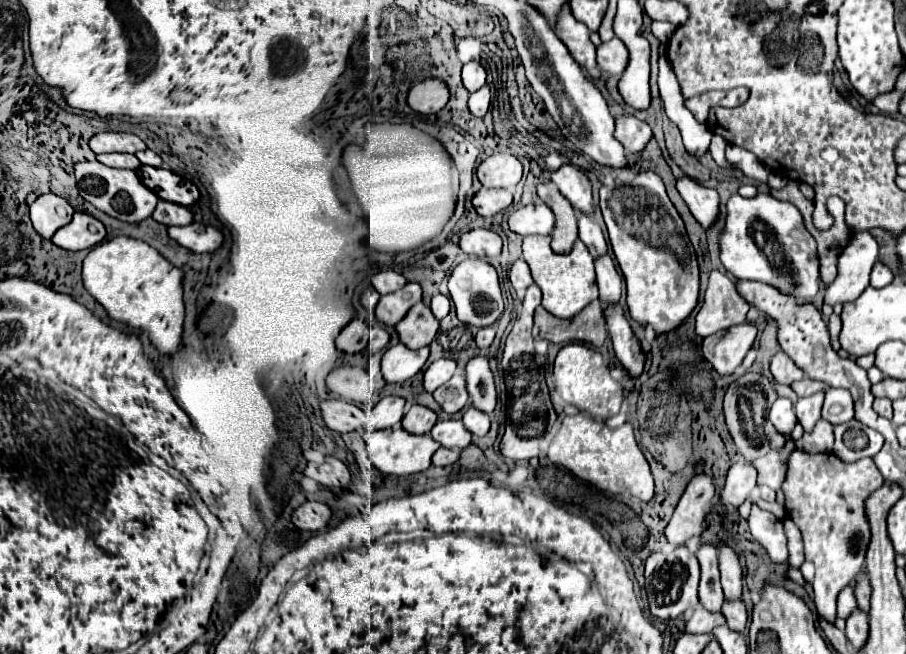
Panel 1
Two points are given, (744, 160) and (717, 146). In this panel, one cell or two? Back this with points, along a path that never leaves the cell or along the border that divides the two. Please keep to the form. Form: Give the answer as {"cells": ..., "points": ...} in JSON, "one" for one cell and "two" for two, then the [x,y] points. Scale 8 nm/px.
{"cells":"two","points":[[727,143],[725,148],[726,159],[728,159],[728,161],[731,164],[733,164],[737,169]]}

